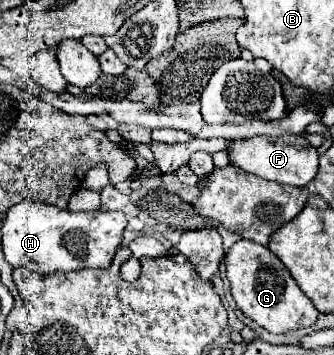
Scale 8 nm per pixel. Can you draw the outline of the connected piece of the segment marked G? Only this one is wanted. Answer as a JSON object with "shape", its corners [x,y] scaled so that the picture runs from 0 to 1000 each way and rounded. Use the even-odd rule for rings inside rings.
{"shape":[[[713,676],[677,710],[671,738],[683,755],[689,823],[707,845],[707,862],[772,918],[796,924],[802,935],[844,941],[862,930],[934,918],[946,907],[952,873],[940,868],[934,845],[892,811],[874,772],[832,732],[832,721],[808,710],[808,699],[766,687],[754,676]]]}

